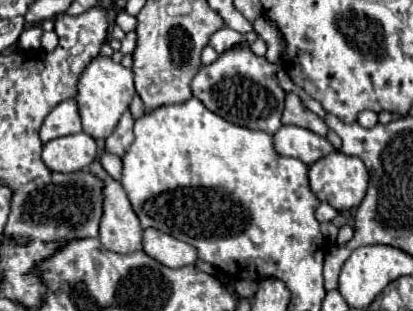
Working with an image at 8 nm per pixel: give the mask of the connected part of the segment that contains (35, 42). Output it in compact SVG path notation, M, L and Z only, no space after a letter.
M32 25L30 29L24 29L24 33L20 35L18 45L26 51L30 51L30 49L36 51L36 49L40 49L40 37L42 37L42 29L38 25Z

